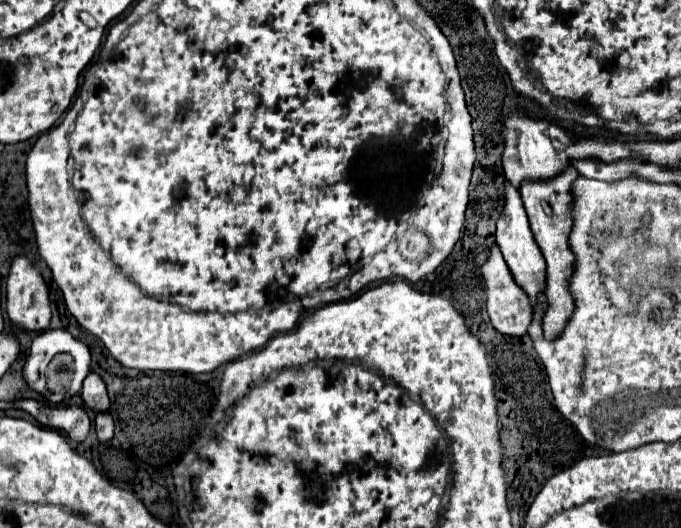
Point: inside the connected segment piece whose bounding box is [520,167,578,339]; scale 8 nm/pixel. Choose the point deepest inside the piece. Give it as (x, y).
(549, 204)

